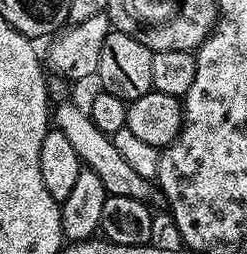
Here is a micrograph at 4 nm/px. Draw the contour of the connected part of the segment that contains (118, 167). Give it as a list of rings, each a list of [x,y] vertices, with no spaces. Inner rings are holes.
[[[70,99],[63,100],[53,108],[53,126],[55,130],[63,132],[68,138],[83,166],[100,177],[106,193],[114,196],[132,197],[133,200],[147,205],[161,204],[163,202],[161,188],[153,180],[140,177],[137,172],[134,172],[132,165],[117,152],[113,140],[96,129],[95,123],[90,119],[89,112],[83,106],[81,108],[71,101]]]

